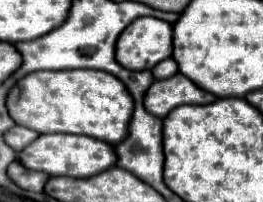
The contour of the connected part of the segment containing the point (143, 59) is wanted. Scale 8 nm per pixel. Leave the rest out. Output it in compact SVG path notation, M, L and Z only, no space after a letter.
M137 18L121 34L115 46L117 62L127 70L151 70L171 56L171 24L157 18Z

